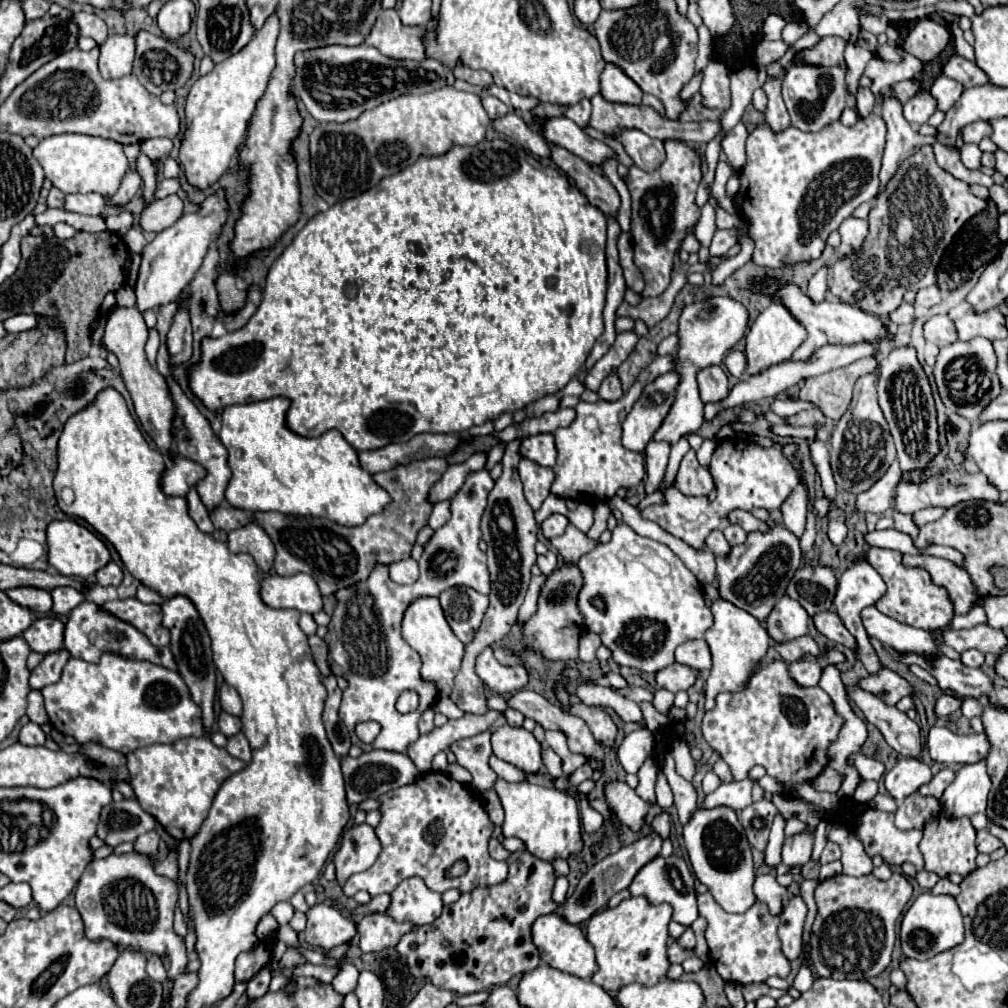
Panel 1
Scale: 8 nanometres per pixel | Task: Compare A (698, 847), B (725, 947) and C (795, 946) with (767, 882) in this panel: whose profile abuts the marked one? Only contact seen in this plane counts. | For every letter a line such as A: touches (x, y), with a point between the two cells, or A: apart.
A: touches (753, 888)
B: touches (768, 908)
C: touches (785, 906)

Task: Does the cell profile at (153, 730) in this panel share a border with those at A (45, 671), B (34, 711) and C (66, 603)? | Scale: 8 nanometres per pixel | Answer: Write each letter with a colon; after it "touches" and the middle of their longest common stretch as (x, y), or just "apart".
A: touches (60, 676)
B: touches (44, 706)
C: apart

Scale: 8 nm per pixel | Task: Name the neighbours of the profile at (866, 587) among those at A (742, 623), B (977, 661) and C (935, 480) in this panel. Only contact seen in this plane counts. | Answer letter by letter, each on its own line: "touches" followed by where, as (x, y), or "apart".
A: apart
B: apart
C: apart

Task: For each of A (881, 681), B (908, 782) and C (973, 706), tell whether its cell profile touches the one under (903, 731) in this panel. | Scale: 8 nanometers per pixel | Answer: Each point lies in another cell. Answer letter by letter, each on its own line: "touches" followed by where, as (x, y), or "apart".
A: touches (875, 695)
B: touches (912, 757)
C: apart

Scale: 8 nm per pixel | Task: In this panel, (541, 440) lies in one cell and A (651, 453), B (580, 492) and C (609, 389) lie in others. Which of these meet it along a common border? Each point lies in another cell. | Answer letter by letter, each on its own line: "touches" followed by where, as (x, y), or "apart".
A: apart
B: touches (555, 448)
C: apart

